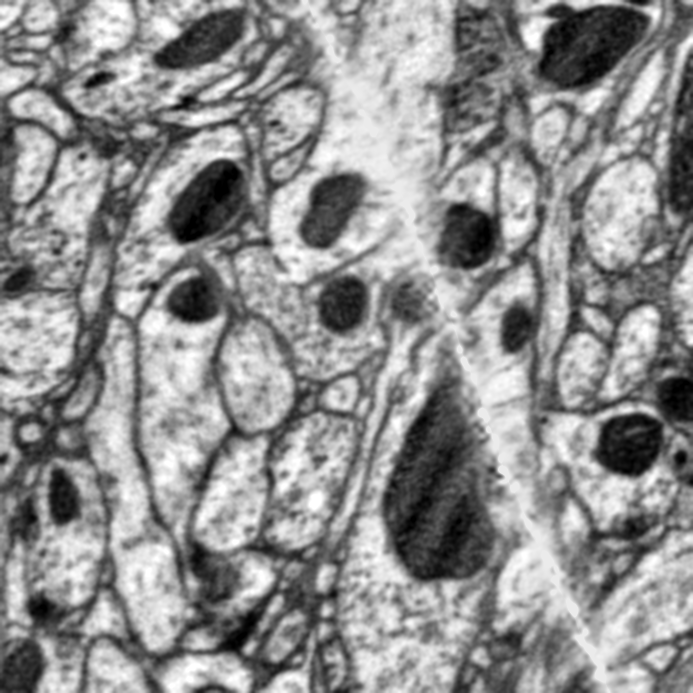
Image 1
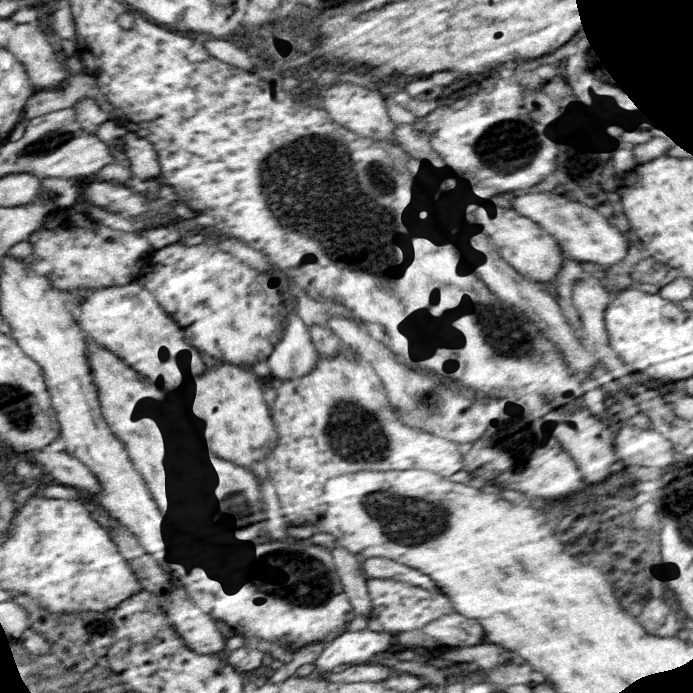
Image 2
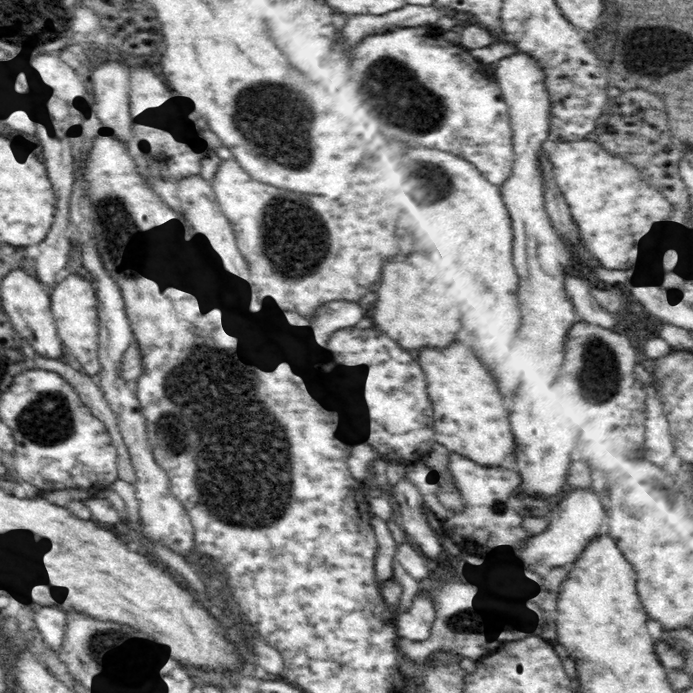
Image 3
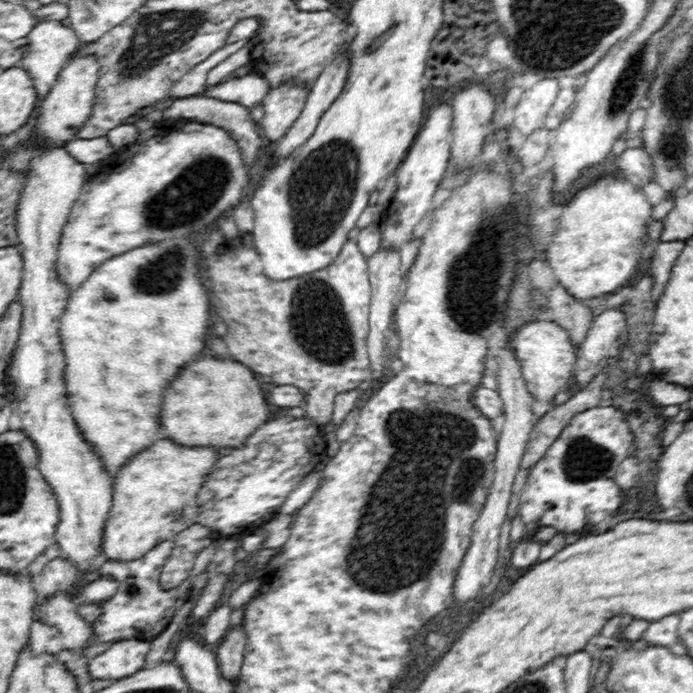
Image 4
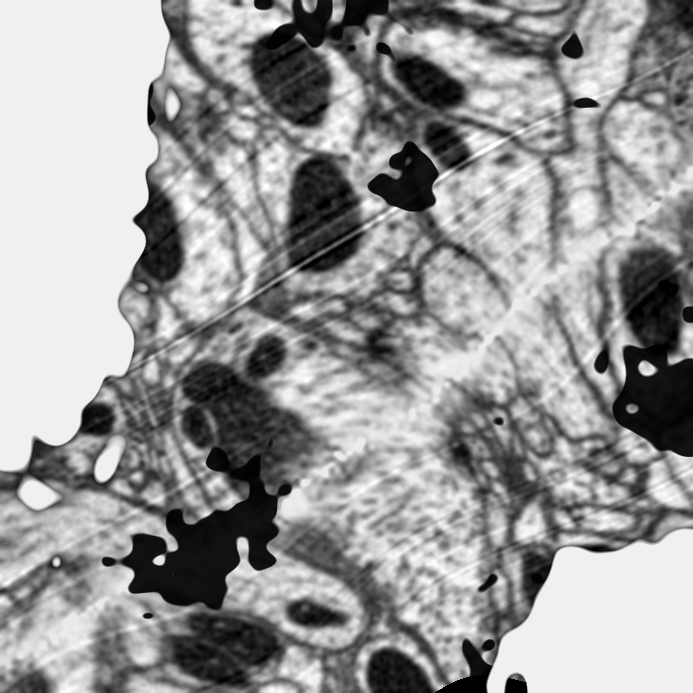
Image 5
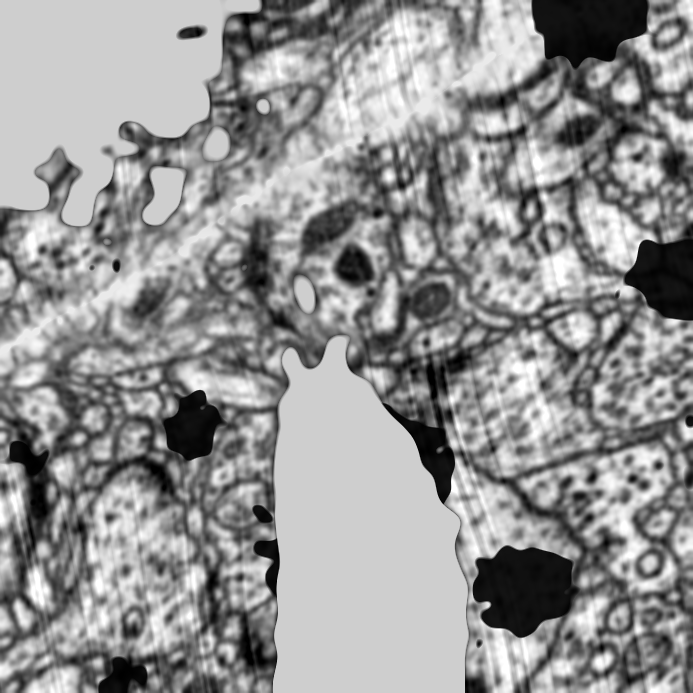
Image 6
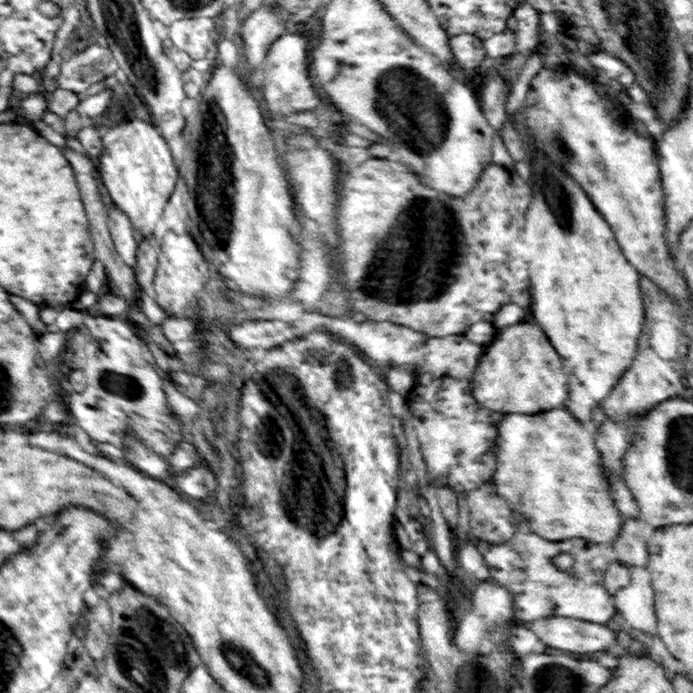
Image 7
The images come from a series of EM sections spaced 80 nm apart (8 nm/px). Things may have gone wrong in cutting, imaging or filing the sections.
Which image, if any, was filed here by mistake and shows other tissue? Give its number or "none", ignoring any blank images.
6

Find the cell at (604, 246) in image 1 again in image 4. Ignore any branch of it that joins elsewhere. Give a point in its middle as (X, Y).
(607, 227)

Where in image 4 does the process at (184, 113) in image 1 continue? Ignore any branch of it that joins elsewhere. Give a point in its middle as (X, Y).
(253, 90)

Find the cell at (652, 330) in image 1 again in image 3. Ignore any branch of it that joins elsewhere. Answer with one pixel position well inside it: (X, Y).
(26, 302)

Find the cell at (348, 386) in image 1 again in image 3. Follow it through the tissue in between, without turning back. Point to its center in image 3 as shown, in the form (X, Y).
(332, 317)

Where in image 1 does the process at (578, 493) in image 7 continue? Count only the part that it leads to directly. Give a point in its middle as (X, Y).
(230, 514)

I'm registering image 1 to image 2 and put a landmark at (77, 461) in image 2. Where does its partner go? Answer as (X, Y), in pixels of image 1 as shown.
(80, 411)

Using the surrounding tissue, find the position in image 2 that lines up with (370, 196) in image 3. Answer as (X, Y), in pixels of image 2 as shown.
(303, 495)

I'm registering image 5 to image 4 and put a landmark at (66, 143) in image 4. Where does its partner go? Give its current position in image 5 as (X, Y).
(570, 13)

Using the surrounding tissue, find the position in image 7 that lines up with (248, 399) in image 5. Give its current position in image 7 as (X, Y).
(321, 419)

